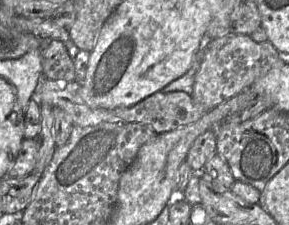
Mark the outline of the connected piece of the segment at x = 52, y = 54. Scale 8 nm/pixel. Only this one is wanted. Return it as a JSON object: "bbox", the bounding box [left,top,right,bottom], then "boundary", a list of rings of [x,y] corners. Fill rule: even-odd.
{"bbox":[42,39,76,81],"boundary":[[[52,39],[42,51],[42,72],[49,80],[76,81],[74,60],[63,41]]]}

